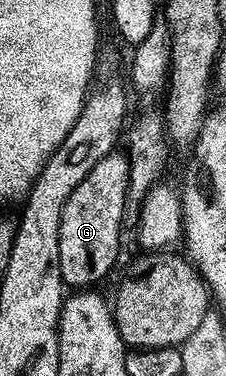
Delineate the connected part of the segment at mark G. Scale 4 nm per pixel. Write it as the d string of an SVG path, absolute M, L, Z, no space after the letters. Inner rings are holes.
M112 152L93 164L93 172L73 188L73 196L65 200L59 229L59 267L67 288L91 288L107 273L115 270L118 234L122 231L122 208L129 184L128 155ZM75 286L75 287L71 287Z

